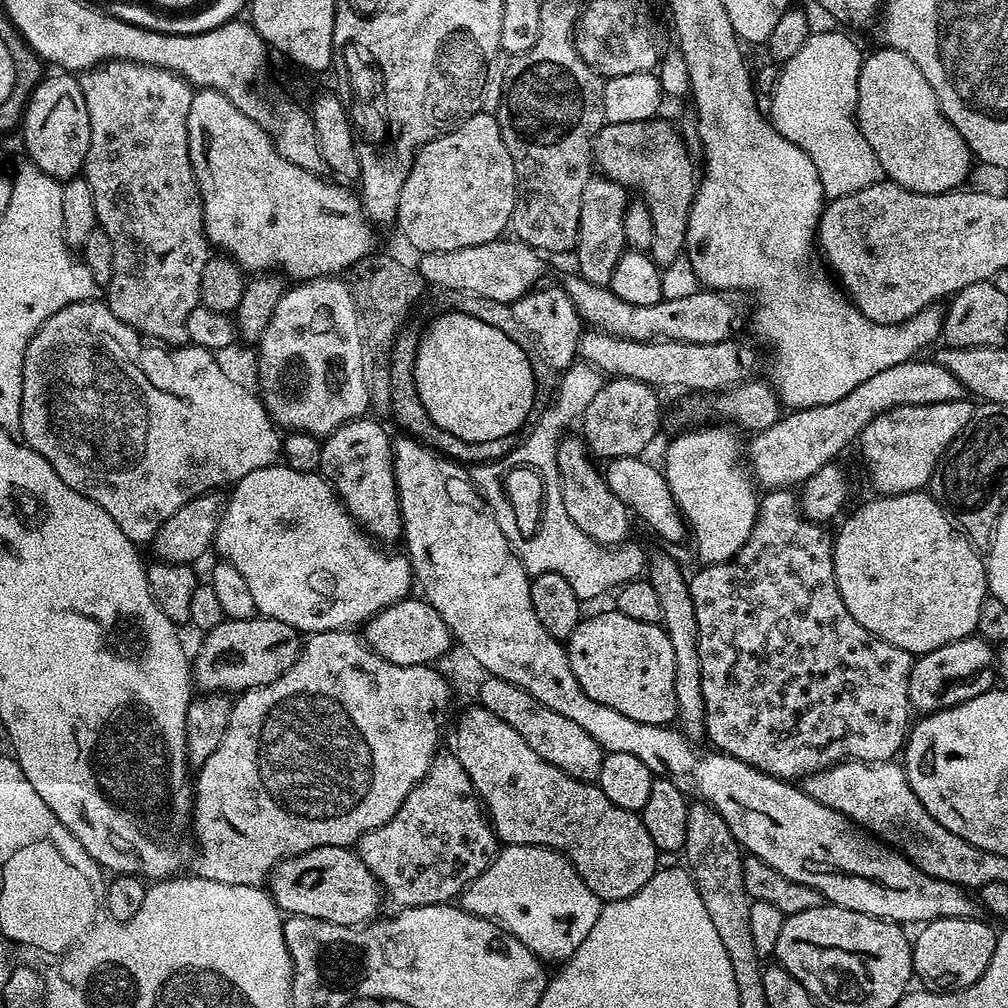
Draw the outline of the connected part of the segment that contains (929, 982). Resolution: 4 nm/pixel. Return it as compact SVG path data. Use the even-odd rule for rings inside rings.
M980 918L929 920L917 932L920 933L911 941L912 971L929 992L957 992L974 986L974 982L982 978L986 966L990 966L990 958L994 958L997 929L983 924Z

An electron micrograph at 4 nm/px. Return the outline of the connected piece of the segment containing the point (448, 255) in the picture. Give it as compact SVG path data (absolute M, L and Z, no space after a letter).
M515 238L491 240L478 246L462 246L462 250L426 252L419 259L418 271L425 285L432 287L433 284L436 287L434 289L448 294L461 292L466 295L482 295L509 305L533 291L544 276L545 257L523 240Z

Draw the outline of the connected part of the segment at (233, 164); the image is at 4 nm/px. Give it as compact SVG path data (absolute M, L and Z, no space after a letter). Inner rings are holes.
M213 88L193 91L190 114L186 118L186 134L188 135L190 162L194 170L196 185L200 188L200 197L204 207L204 233L208 236L209 245L213 249L219 250L223 255L230 257L235 264L244 269L245 273L268 274L273 270L283 270L289 277L292 275L291 279L296 282L328 278L333 274L343 273L351 268L354 262L358 262L373 251L372 243L376 240L375 234L372 233L374 225L368 219L368 215L364 213L359 195L353 189L352 192L348 189L351 187L345 186L335 179L315 176L310 174L310 170L302 170L302 166L294 166L294 162L286 162L286 158L282 158L282 154L278 154L278 150L273 146L272 137L258 126L258 122L246 118L246 114L242 114L242 110L238 110L238 106L234 106L234 102L230 102L230 98L226 98L222 92Z

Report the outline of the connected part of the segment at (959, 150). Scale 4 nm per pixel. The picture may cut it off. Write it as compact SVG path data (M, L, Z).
M880 46L877 52L863 57L858 74L858 98L856 99L856 121L866 138L870 142L870 150L874 150L874 158L878 158L881 173L891 183L902 186L918 194L940 196L944 192L955 192L961 187L963 180L969 179L974 157L966 146L962 134L954 130L954 126L942 114L938 98L926 82L926 78L914 66L902 50L894 50L887 46Z

